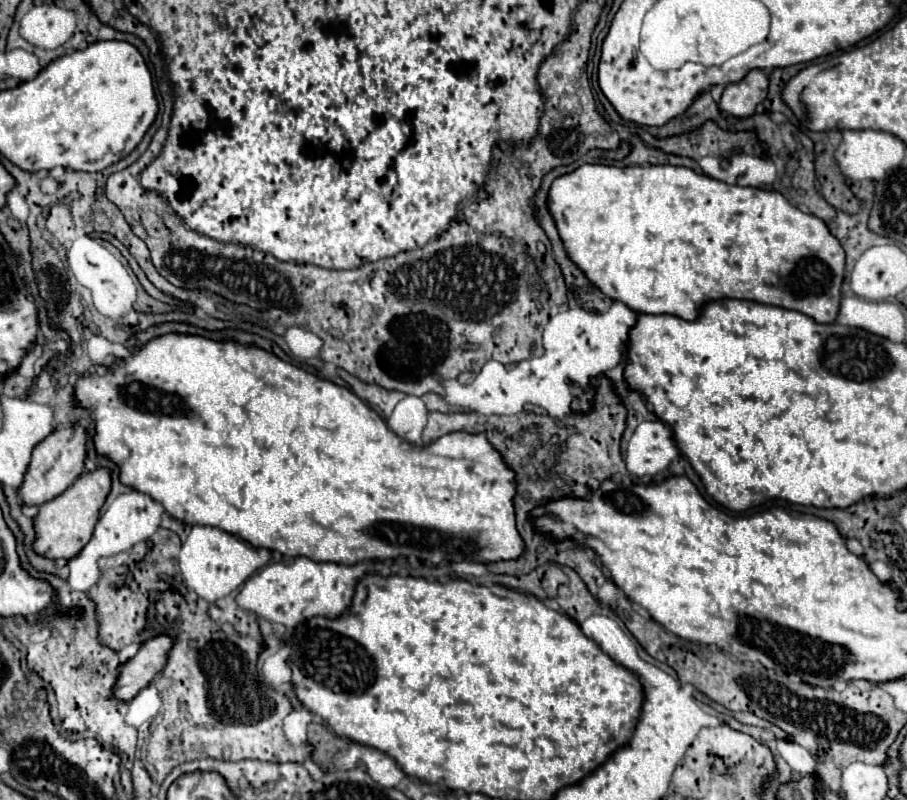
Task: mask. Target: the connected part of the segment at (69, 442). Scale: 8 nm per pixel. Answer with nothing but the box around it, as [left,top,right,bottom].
[21,424,87,504]

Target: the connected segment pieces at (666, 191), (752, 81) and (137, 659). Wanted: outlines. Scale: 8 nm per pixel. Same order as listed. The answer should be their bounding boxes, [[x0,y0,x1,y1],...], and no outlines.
[[549,164,845,324],[719,68,769,118],[115,634,173,700]]

